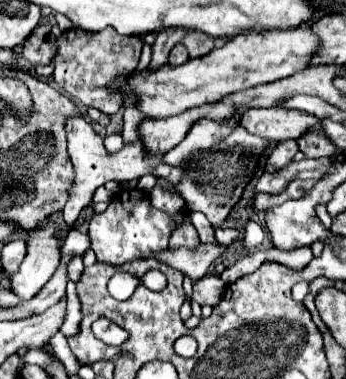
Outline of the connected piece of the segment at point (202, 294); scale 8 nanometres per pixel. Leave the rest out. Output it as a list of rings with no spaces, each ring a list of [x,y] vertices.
[[[205,275],[193,283],[193,293],[189,299],[197,301],[199,305],[215,307],[215,303],[219,303],[219,299],[223,297],[223,287],[225,287],[225,283],[221,281],[221,277]]]

